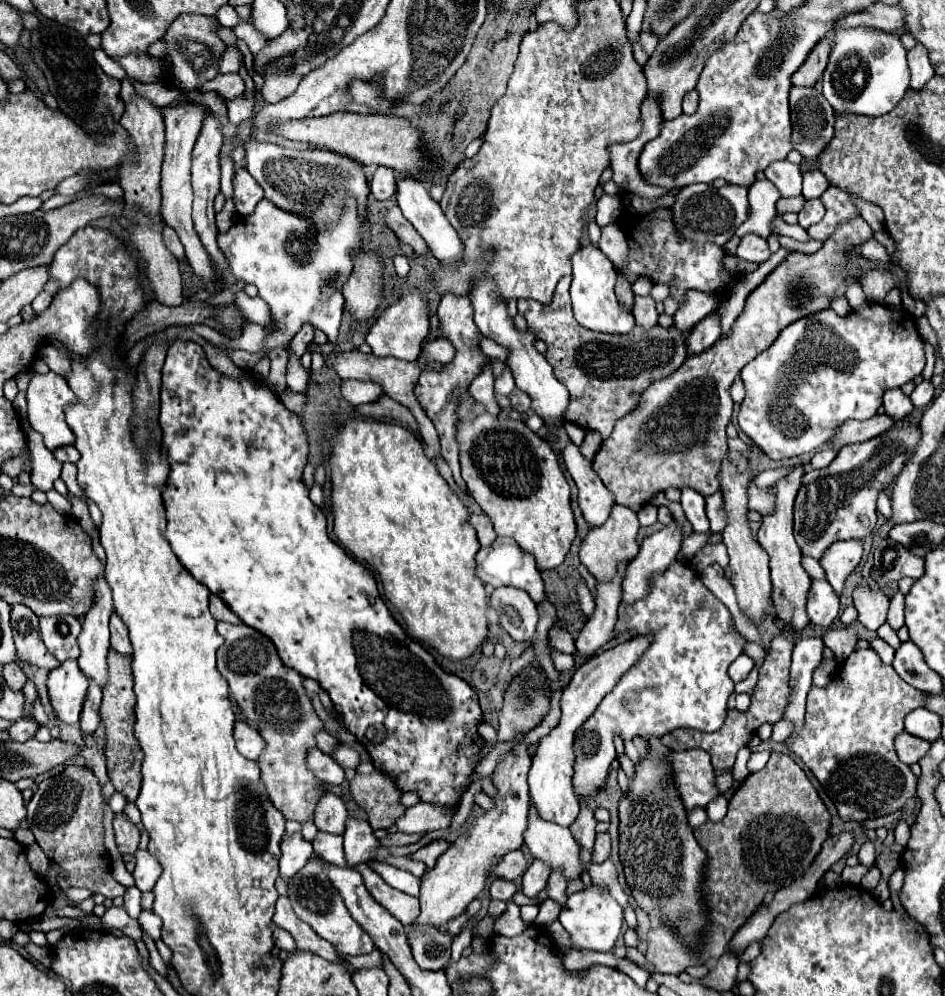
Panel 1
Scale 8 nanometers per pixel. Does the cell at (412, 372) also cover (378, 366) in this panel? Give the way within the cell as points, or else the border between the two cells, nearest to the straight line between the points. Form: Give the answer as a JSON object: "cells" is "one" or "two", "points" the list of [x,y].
{"cells":"one","points":[[395,373]]}

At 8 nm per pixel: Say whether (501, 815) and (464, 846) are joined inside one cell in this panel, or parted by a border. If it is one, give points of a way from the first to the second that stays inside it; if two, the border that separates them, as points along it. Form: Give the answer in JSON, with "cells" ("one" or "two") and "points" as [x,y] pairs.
{"cells":"one","points":[[491,838]]}

